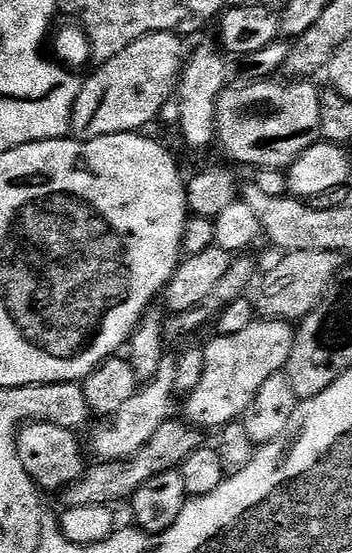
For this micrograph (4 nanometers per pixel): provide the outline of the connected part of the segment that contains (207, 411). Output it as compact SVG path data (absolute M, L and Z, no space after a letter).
M254 319L251 327L239 331L236 335L214 336L210 345L204 346L205 358L203 359L203 377L199 379L198 386L184 398L184 420L188 424L202 431L216 431L222 425L244 418L247 407L251 407L251 399L255 399L256 392L276 373L282 372L291 355L293 335L295 329L288 321L271 321L268 319Z

